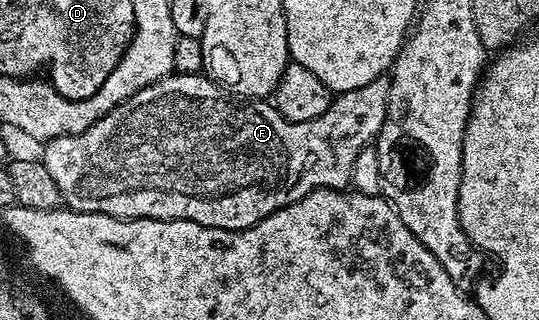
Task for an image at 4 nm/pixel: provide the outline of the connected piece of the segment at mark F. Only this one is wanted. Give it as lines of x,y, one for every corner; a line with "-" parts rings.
176,71
168,77
161,78
150,86
143,87
135,95
131,95
123,103
116,105
103,119
96,121
87,131
79,135
67,135
57,137
53,141
44,142
43,160
47,171
51,171
51,179
55,179
55,187
59,187
62,202
68,208
80,213
102,213
112,217
146,217
147,219
159,219
160,221
194,221
207,227
216,229
249,229
255,223
267,219
275,211
287,207
296,201
304,201
307,194
317,189
344,190
354,180
353,164
361,157
365,144
372,142
383,127
383,119
387,115
387,103
389,102
388,76
376,77
367,87
355,87
355,91
338,93
332,103
319,115
319,119
311,119
307,123
291,123
279,115
276,105
265,99
245,99
238,103
223,95
223,90
216,81
201,73
185,74

